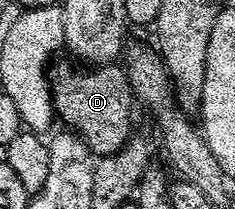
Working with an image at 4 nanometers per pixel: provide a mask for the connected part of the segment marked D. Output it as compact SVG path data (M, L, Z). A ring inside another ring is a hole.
M71 59L59 60L50 68L52 110L67 131L75 132L80 124L134 124L132 87L119 63L81 66Z

